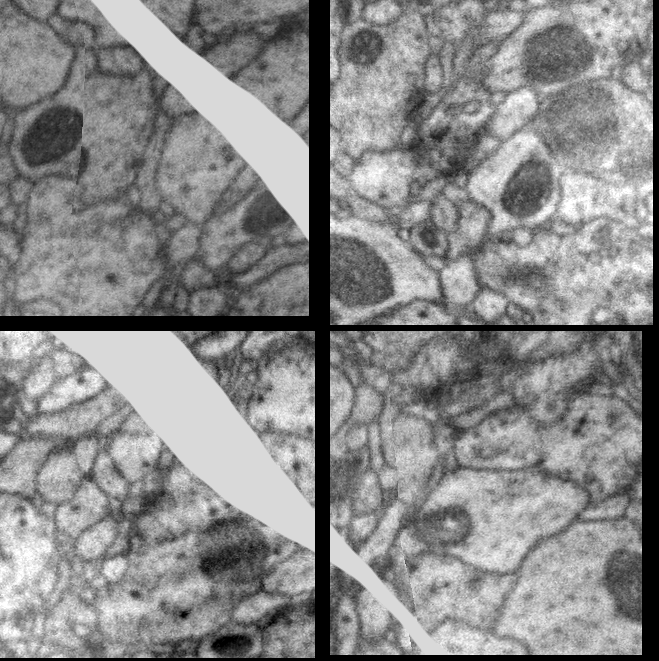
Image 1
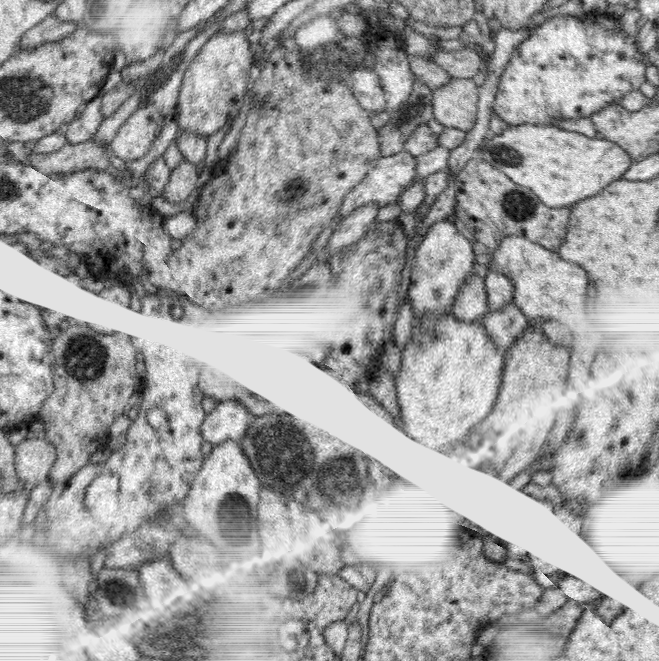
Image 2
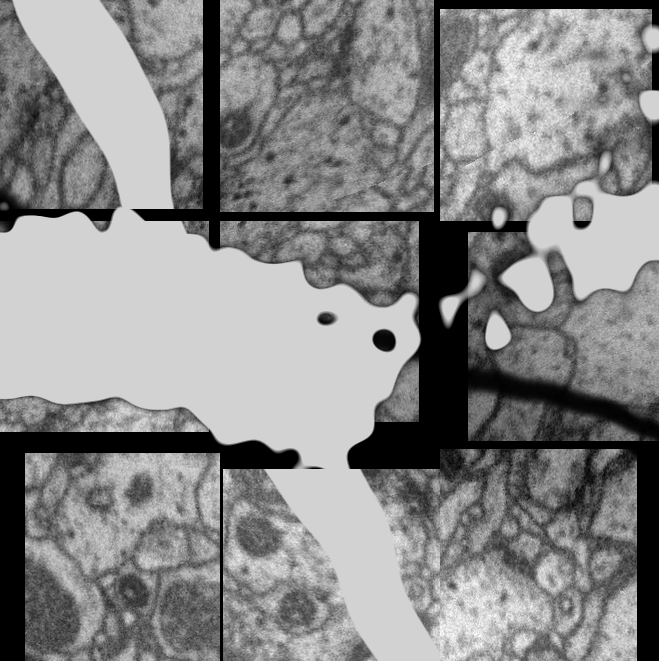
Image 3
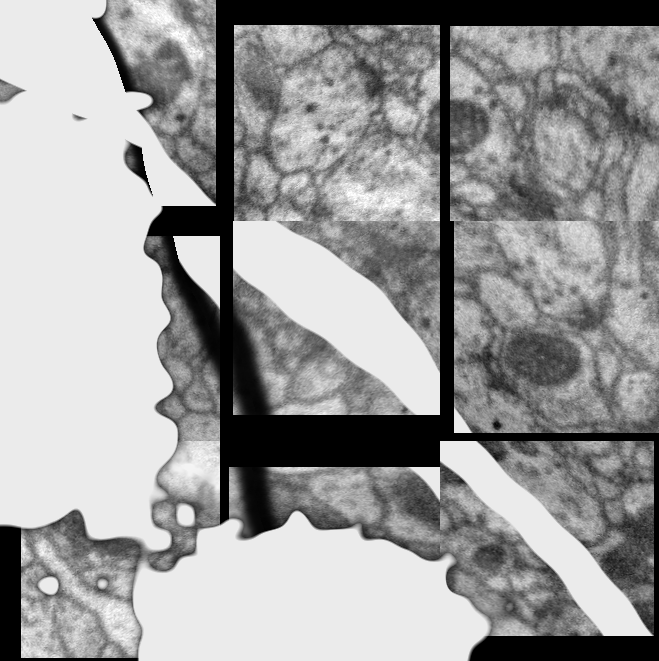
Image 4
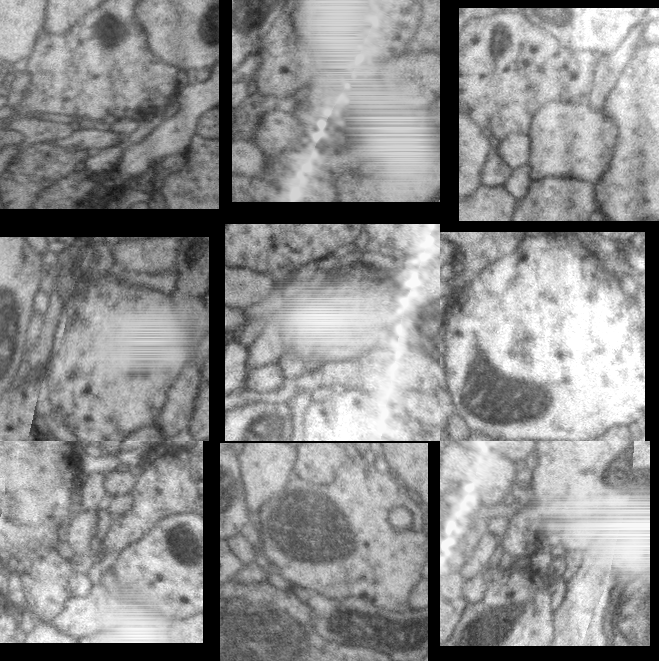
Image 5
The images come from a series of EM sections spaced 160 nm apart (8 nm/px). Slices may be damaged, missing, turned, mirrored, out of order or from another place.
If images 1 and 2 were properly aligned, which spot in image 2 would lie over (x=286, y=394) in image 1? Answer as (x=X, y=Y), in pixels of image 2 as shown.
(x=307, y=62)

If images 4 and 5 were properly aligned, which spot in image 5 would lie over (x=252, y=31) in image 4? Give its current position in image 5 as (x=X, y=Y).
(x=186, y=246)

